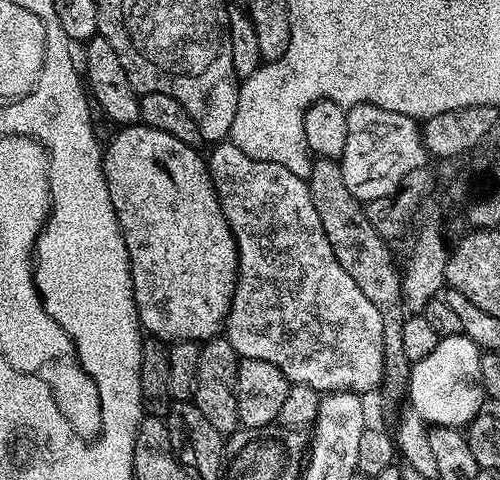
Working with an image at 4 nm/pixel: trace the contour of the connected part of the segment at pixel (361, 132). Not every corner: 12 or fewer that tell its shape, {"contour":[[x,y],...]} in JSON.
{"contour":[[349,107],[338,162],[367,205],[429,162],[422,127]]}

